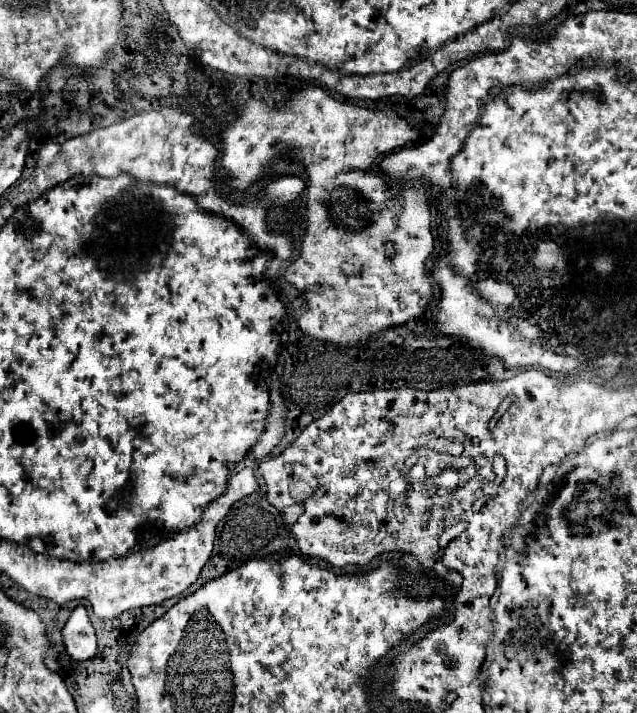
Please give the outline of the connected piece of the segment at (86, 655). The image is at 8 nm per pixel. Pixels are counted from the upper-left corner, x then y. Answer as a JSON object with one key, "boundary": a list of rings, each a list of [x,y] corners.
{"boundary":[[[83,605],[73,609],[61,635],[63,635],[63,645],[73,661],[85,661],[95,655],[95,649],[97,649],[95,629]]]}

